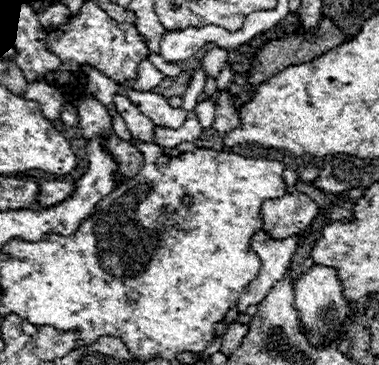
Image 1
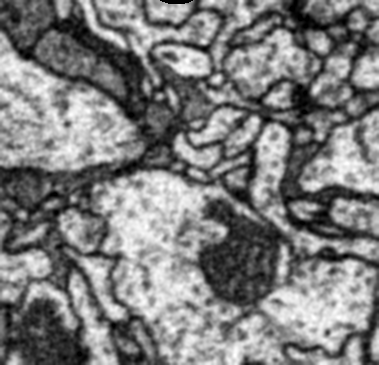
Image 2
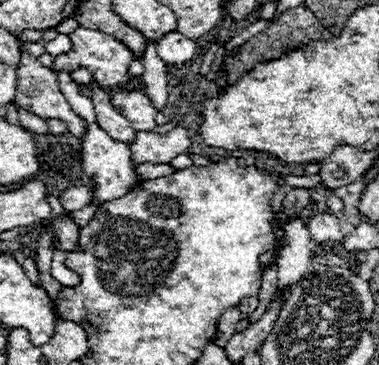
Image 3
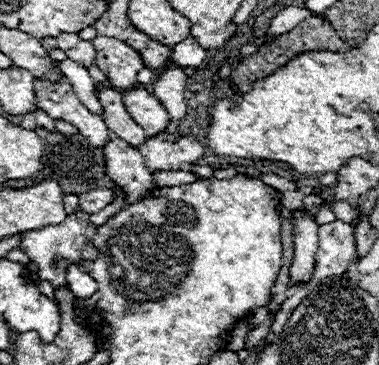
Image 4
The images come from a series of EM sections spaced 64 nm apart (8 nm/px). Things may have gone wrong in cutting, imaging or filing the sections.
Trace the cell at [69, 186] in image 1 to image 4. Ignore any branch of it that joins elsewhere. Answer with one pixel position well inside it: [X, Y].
[91, 202]

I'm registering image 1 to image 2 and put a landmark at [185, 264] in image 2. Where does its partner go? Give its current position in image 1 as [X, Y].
[184, 244]

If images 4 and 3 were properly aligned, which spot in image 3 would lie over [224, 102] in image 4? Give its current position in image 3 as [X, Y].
[208, 93]

